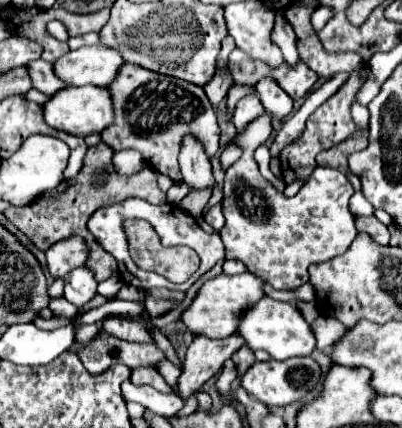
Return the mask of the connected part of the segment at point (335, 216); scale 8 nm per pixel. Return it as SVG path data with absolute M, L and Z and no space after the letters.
M264 114L250 122L244 134L238 138L242 156L226 170L222 212L226 218L220 230L226 246L226 258L240 260L246 268L272 284L276 290L296 290L308 282L308 266L314 262L326 262L338 254L344 254L358 230L354 216L348 210L352 196L352 184L336 168L316 166L308 182L292 198L286 198L266 178L262 178L252 152L270 136L270 116Z

